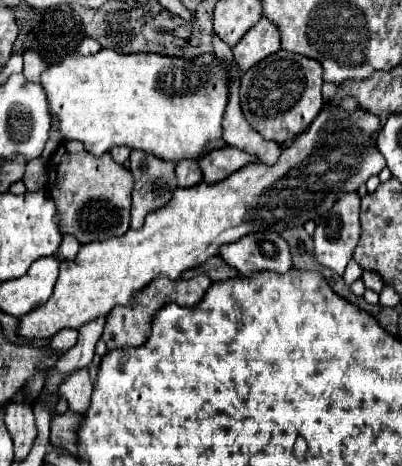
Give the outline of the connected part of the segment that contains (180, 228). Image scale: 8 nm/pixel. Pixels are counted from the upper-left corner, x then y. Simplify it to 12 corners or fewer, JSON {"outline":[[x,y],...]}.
{"outline":[[323,108],[283,148],[81,246],[19,318],[51,338],[219,246],[321,216],[385,168],[377,116]]}

